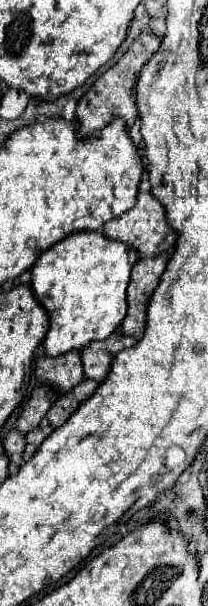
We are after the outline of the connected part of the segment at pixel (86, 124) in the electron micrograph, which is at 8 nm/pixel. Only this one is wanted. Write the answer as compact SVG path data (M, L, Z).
M143 28L143 32L129 46L129 50L121 56L121 60L117 60L107 72L103 72L97 78L97 82L83 94L83 98L77 102L77 122L79 122L81 136L89 136L91 132L105 128L115 118L123 118L129 128L133 126L135 116L137 116L137 106L135 106L137 76L139 76L143 64L147 64L149 58L157 52L159 44L161 44L161 38L151 28Z

